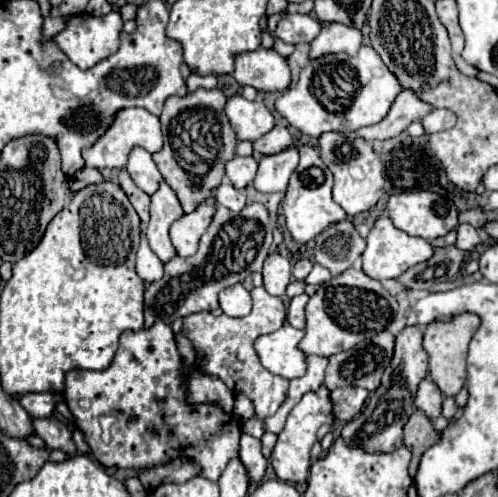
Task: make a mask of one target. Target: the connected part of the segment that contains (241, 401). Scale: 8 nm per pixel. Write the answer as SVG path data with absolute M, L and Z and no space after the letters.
M236 395L236 403L234 403L234 415L238 415L242 419L242 423L246 419L250 419L254 415L254 407L250 405L250 401L246 401L246 397L238 397Z

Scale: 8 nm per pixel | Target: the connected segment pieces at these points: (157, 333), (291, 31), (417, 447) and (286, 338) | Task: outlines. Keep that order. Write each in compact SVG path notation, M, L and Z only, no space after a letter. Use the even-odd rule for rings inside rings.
M156 321L150 329L140 331L124 331L120 335L120 347L112 361L112 365L104 371L82 371L74 369L66 373L66 389L64 401L68 409L74 413L78 421L78 429L86 435L86 443L90 445L94 457L104 467L124 467L124 469L146 469L154 465L162 465L162 461L170 461L170 457L194 457L198 465L202 465L202 475L210 481L218 481L218 473L228 465L230 459L238 457L238 437L242 435L242 423L234 415L226 415L216 405L198 405L196 409L186 403L186 381L182 377L182 359L176 349L174 333L170 325L162 325ZM87 400L88 405L80 405ZM100 415L124 417L124 429L112 431L110 443L104 443L100 433Z
M286 15L278 21L274 35L286 43L310 43L320 33L320 23L312 15Z
M416 409L410 419L406 421L404 425L404 445L412 451L412 461L410 461L410 477L416 475L416 469L418 469L418 463L420 463L420 457L422 453L434 445L438 441L438 431L432 427L430 419L420 411Z
M284 323L278 331L260 335L254 341L254 349L260 357L260 363L274 375L284 379L296 379L306 373L306 355L298 349L304 331L294 329L290 323Z

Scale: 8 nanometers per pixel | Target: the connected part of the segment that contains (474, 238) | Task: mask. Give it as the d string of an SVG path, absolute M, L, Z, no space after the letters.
M460 225L458 227L458 239L456 239L456 247L458 249L462 249L462 251L466 251L466 253L470 253L478 243L480 243L480 237L478 237L478 233L476 233L476 229L472 227L472 225Z

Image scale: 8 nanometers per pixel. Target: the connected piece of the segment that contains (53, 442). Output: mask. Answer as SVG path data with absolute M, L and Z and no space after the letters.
M34 419L34 429L36 435L46 443L50 449L60 449L66 455L76 453L76 445L72 441L72 429L66 429L68 425L60 423L58 419Z

